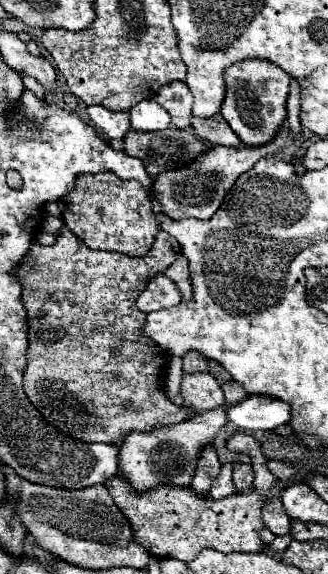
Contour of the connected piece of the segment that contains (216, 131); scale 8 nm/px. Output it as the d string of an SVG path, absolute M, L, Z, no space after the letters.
M215 114L211 118L199 118L193 116L191 118L191 126L195 128L195 132L207 140L209 144L223 144L223 146L241 146L239 136L229 128L229 124L225 122L225 118L221 114Z

